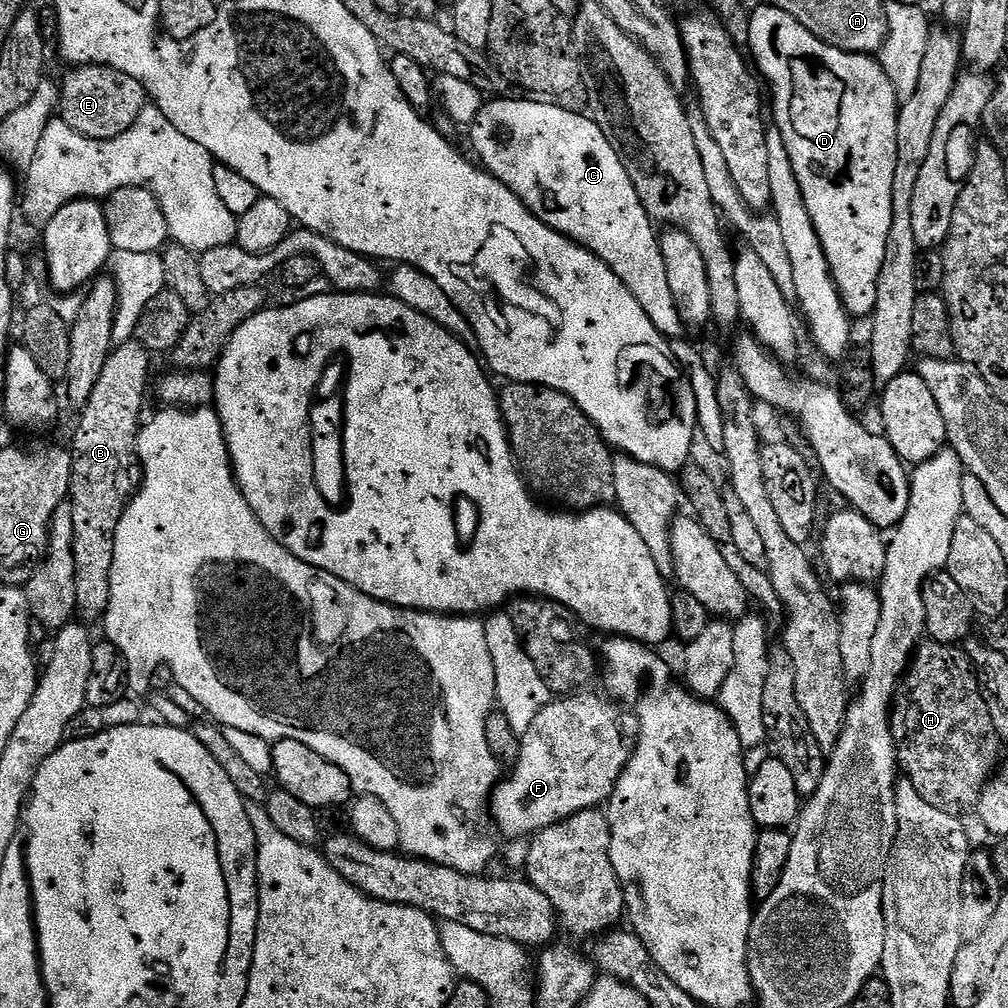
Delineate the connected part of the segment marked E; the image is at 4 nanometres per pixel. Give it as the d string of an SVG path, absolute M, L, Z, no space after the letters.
M82 64L73 67L59 81L60 102L59 119L70 126L78 134L95 140L118 138L118 134L126 134L130 126L142 114L145 104L149 103L148 94L138 78L130 78L130 74L122 74L122 70L114 70L101 64Z

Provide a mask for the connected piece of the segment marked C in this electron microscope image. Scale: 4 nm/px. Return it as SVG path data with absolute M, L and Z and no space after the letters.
M508 98L489 99L470 126L472 148L480 155L479 163L492 177L504 183L546 226L588 248L606 262L606 266L622 278L630 294L638 298L638 306L646 310L646 318L654 322L665 338L683 337L686 325L678 314L678 306L674 306L670 282L666 282L666 266L662 262L660 236L655 232L654 221L646 214L638 190L634 190L634 182L630 182L630 174L626 174L614 146L610 146L596 121L587 115L579 116L568 108L559 108L556 102L541 102L536 98L504 99Z

